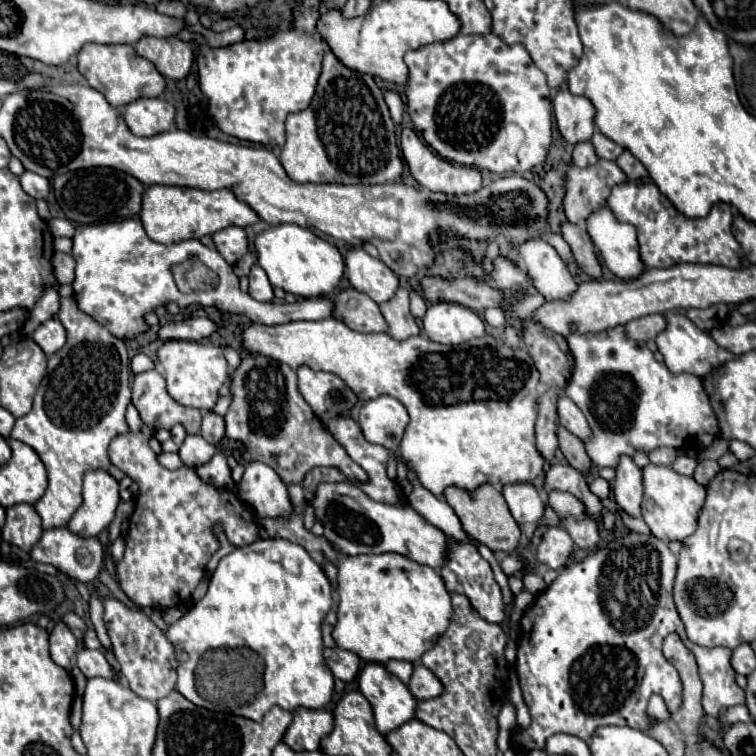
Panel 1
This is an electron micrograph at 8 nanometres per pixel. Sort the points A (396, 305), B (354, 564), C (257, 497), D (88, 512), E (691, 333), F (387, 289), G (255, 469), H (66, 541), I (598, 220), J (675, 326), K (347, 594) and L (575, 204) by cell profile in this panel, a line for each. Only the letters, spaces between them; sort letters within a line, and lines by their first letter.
A
B K
C G
D
E J
F
H
I
L

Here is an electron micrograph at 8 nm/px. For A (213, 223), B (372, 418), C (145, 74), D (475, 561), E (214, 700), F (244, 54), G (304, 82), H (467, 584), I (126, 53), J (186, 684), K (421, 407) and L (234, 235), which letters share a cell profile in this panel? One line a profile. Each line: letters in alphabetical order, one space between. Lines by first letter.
A
B
C I
D H
E J
F G
K
L

